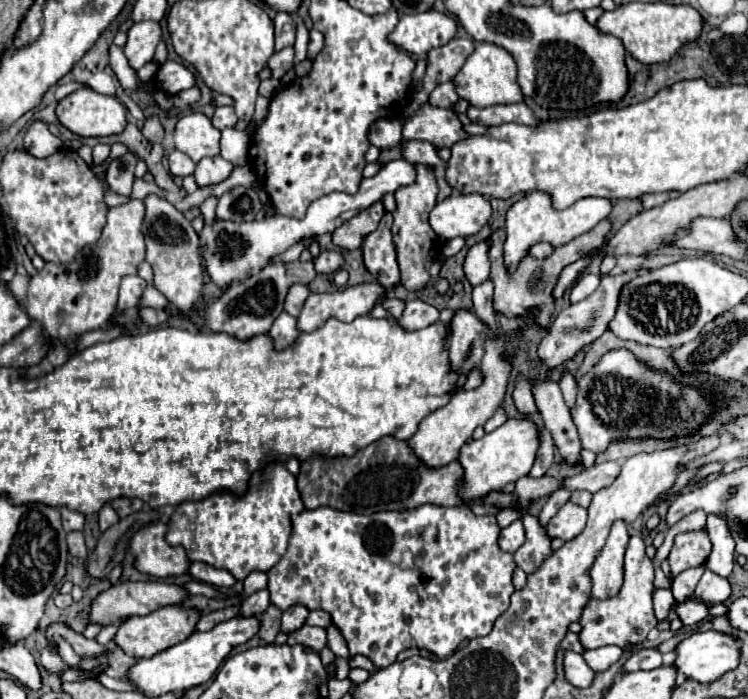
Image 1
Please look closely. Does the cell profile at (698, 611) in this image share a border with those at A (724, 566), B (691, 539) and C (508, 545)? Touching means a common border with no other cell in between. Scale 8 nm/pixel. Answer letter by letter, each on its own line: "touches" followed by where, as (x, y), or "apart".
A: apart
B: apart
C: apart

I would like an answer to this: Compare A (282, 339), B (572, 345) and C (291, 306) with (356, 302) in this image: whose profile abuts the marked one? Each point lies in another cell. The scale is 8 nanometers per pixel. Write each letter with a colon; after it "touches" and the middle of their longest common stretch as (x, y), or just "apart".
A: touches (296, 325)
B: apart
C: touches (303, 304)

